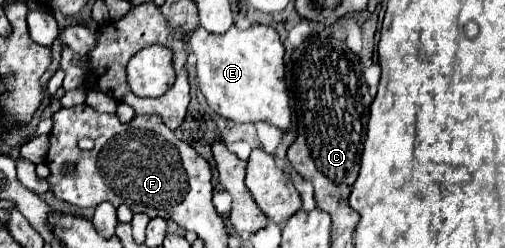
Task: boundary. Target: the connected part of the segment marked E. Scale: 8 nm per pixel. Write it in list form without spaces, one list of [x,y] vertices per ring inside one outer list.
[[[198,25],[192,33],[184,35],[184,43],[188,51],[196,55],[198,87],[212,111],[238,123],[270,121],[278,129],[290,127],[290,105],[282,61],[284,45],[276,29],[252,25],[242,31],[232,25],[224,35],[214,35]]]

